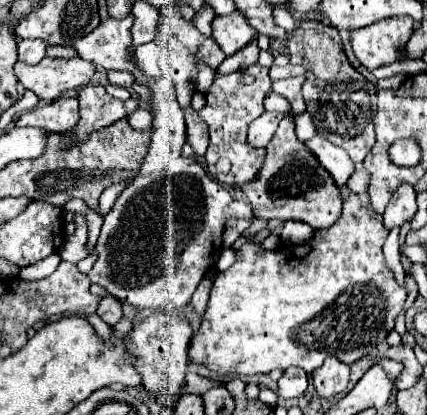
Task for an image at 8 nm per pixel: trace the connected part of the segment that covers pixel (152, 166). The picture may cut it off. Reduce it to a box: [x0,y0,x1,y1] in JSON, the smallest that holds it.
[75,17,251,313]

